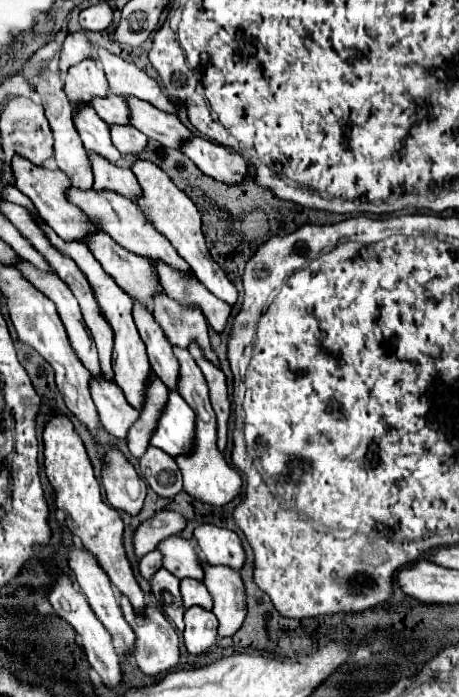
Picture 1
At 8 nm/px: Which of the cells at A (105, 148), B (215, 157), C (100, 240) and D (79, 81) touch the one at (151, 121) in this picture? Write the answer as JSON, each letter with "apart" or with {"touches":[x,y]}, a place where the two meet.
{"A":"apart","B":{"touches":[184,139]},"C":"apart","D":"apart"}

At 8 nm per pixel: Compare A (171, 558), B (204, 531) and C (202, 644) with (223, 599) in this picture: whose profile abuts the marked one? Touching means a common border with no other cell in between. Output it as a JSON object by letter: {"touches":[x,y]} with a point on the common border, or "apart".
{"A":{"touches":[201,570]},"B":{"touches":[219,565]},"C":{"touches":[217,621]}}

